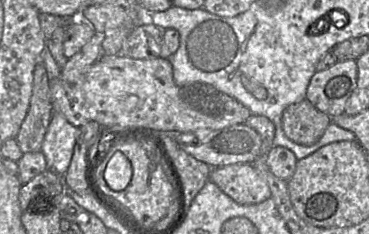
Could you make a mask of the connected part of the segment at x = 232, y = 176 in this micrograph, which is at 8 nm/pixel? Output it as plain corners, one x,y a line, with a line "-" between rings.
252,163
212,168
209,180
241,205
259,204
271,198
271,190

